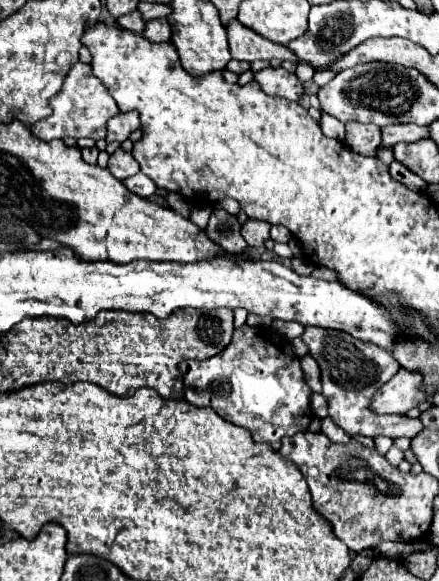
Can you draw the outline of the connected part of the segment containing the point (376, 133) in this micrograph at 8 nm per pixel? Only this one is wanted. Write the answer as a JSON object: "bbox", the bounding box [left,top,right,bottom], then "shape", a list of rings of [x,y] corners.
{"bbox":[346,121,380,155],"shape":[[[356,121],[346,123],[346,145],[350,145],[360,155],[376,155],[380,147],[380,127],[362,125]]]}

